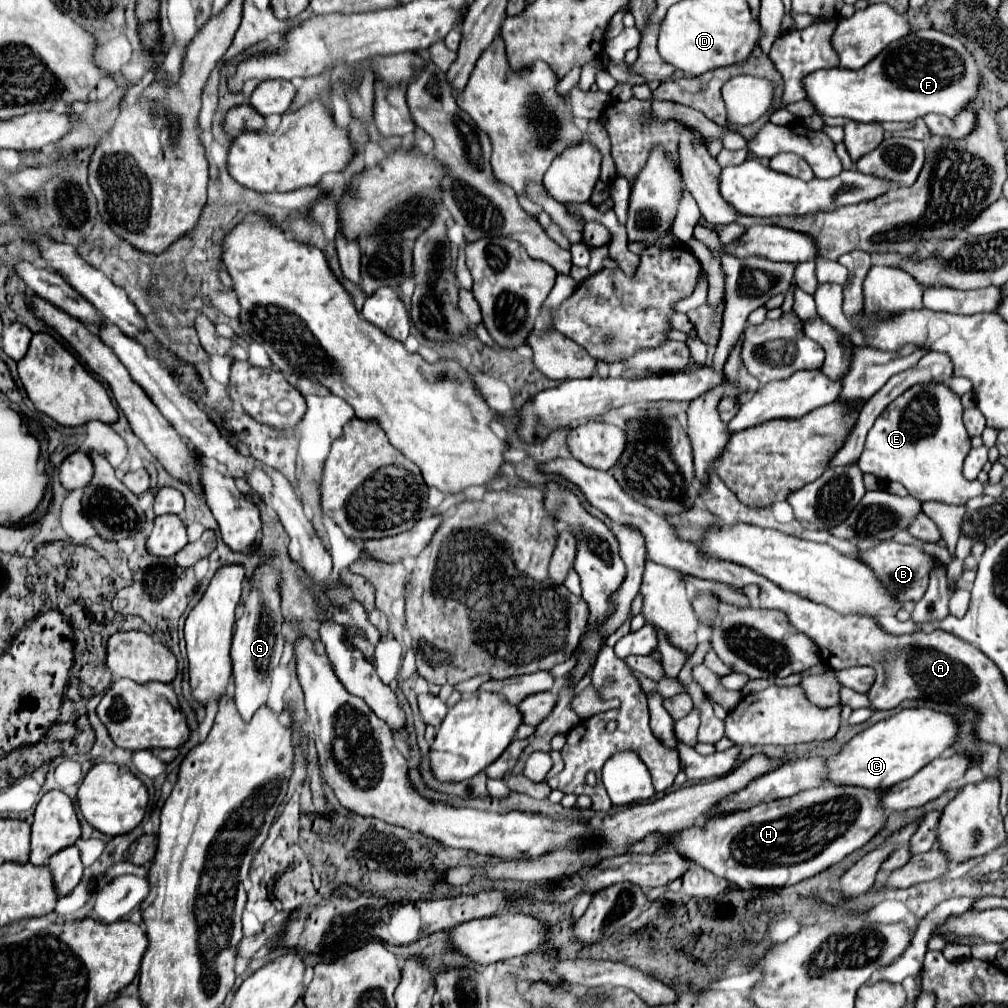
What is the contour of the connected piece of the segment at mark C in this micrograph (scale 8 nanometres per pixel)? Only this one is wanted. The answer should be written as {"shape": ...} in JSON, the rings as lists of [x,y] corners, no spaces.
{"shape":[[[903,709],[897,715],[875,723],[855,735],[841,747],[839,753],[825,759],[825,779],[837,787],[865,787],[873,791],[889,789],[891,785],[913,777],[923,765],[935,757],[949,753],[957,733],[957,719],[933,709]]]}

